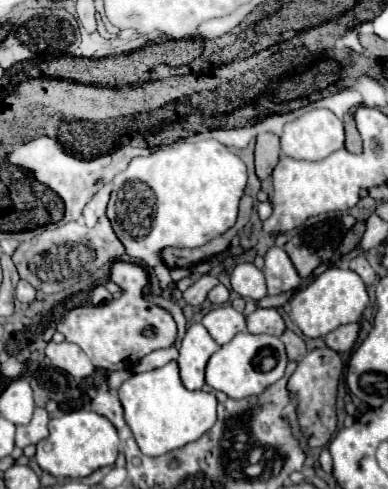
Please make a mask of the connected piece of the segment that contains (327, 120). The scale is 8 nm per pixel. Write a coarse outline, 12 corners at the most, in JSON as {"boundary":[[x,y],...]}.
{"boundary":[[312,109],[286,123],[280,147],[320,161],[344,147],[342,121]]}

